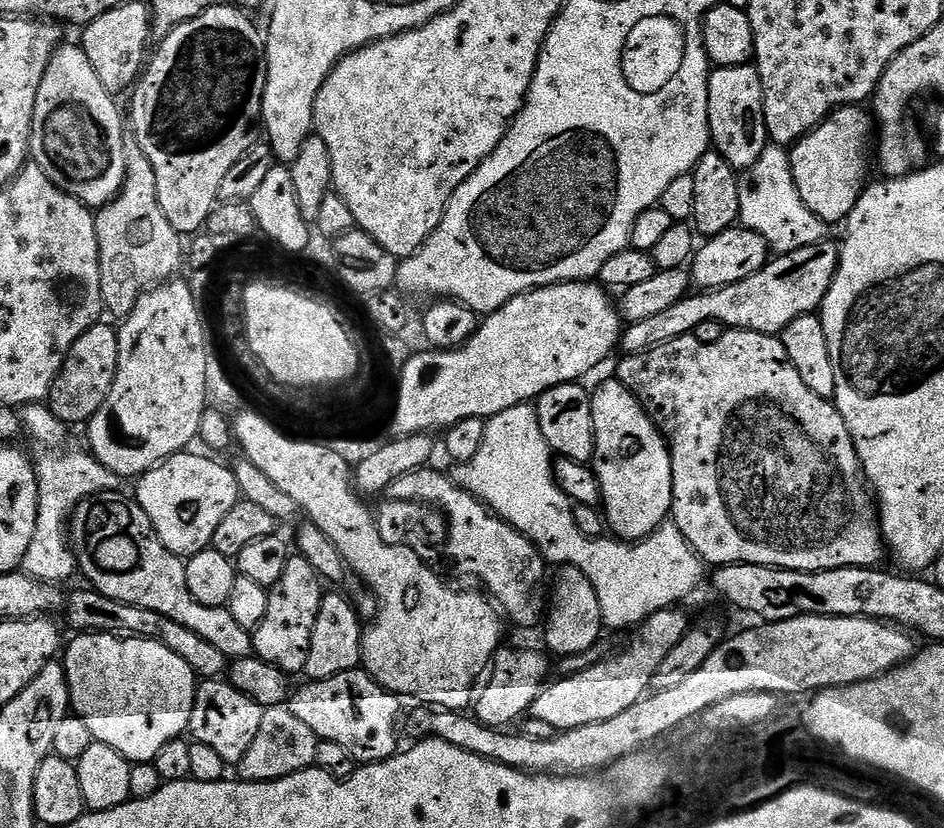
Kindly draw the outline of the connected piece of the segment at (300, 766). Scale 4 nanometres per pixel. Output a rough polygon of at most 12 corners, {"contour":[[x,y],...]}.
{"contour":[[287,703],[264,709],[235,765],[274,782],[315,765],[320,742]]}

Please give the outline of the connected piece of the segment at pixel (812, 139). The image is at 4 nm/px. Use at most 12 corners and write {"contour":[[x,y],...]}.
{"contour":[[837,108],[790,148],[798,194],[828,226],[870,180],[874,120]]}

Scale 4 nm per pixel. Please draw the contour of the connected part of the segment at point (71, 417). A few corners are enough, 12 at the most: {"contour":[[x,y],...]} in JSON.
{"contour":[[97,322],[66,354],[46,403],[87,425],[110,394],[117,329]]}

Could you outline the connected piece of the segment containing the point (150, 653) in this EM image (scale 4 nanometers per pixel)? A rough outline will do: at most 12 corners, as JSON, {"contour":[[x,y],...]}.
{"contour":[[77,635],[71,711],[132,764],[188,732],[196,673],[156,640]]}

